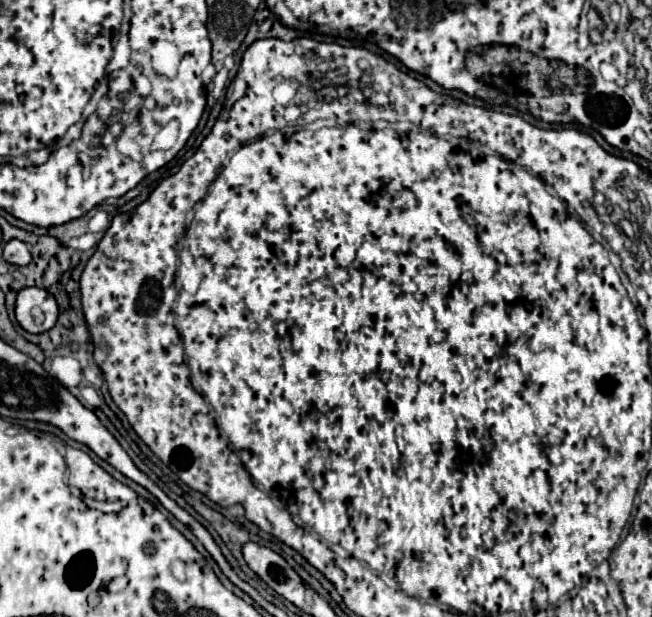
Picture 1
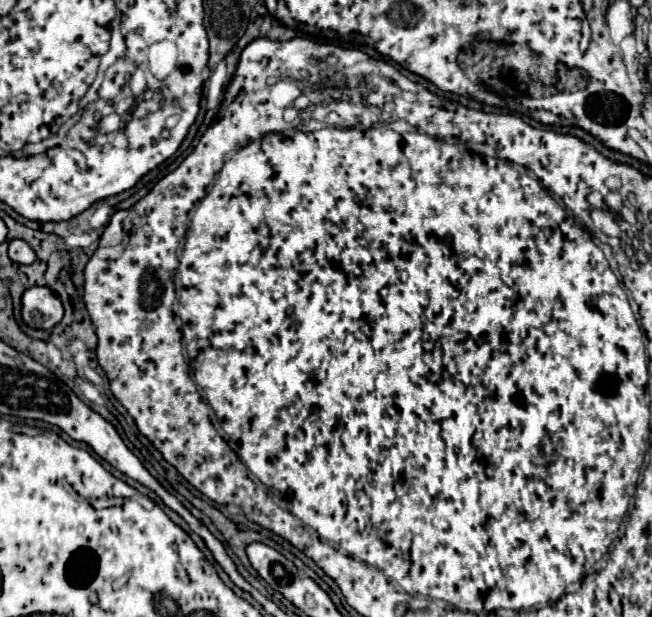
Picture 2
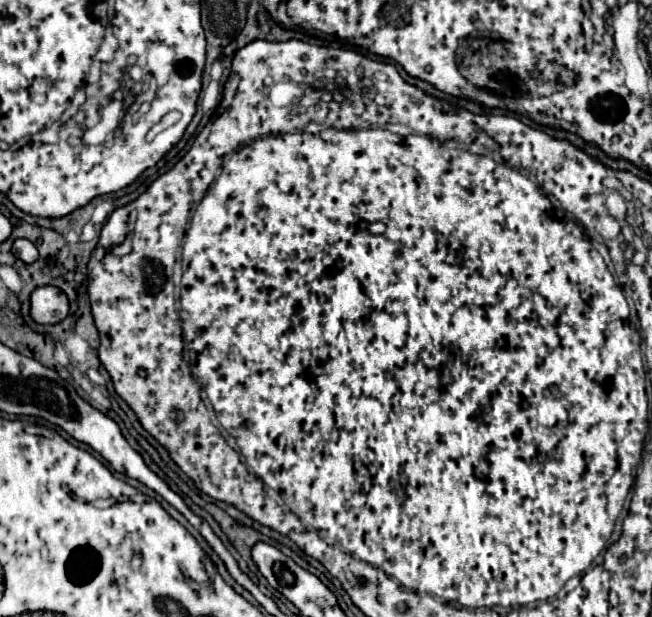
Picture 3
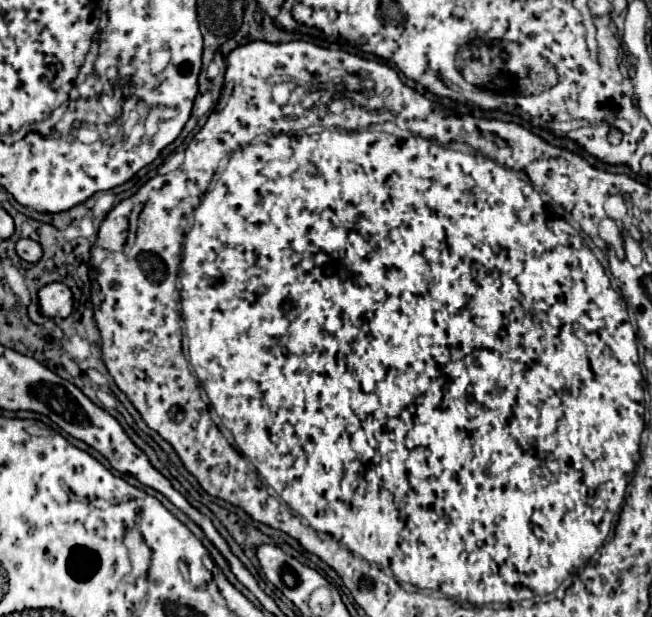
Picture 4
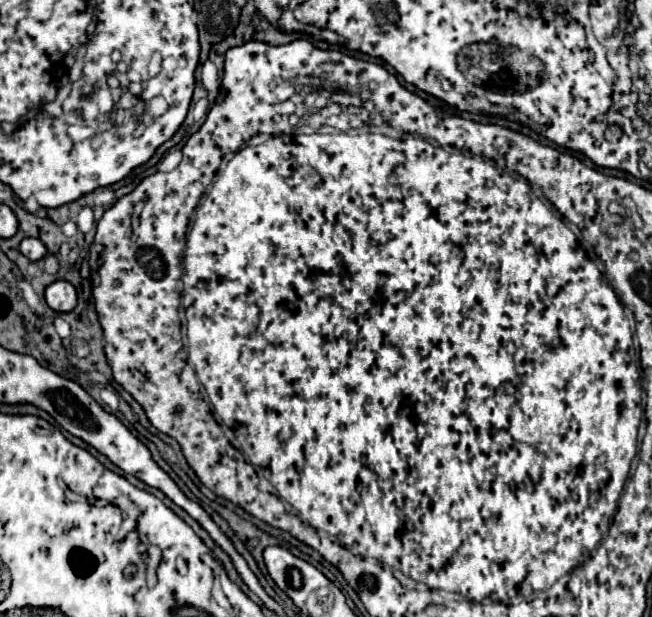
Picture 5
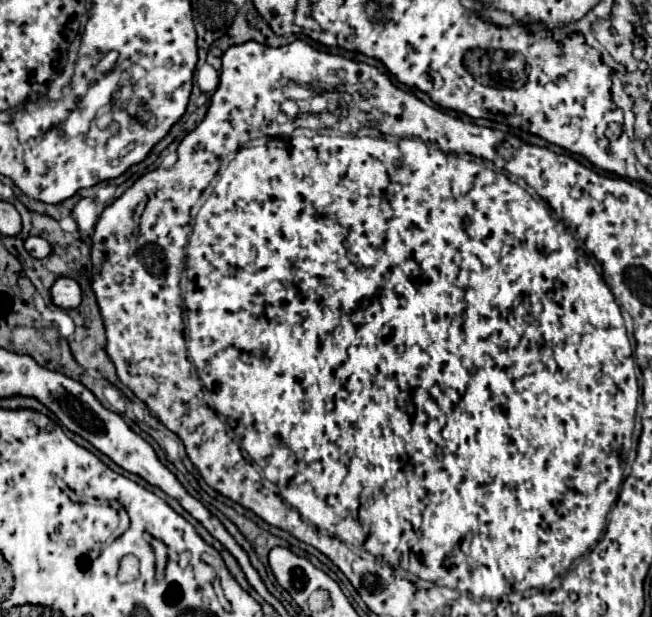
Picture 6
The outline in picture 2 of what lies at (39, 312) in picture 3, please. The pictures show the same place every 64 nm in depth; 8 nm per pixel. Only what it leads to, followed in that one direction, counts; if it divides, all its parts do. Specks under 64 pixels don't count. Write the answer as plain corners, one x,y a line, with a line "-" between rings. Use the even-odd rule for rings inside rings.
46,286
28,288
22,294
22,320
28,328
34,330
48,330
54,328
64,314
60,298

